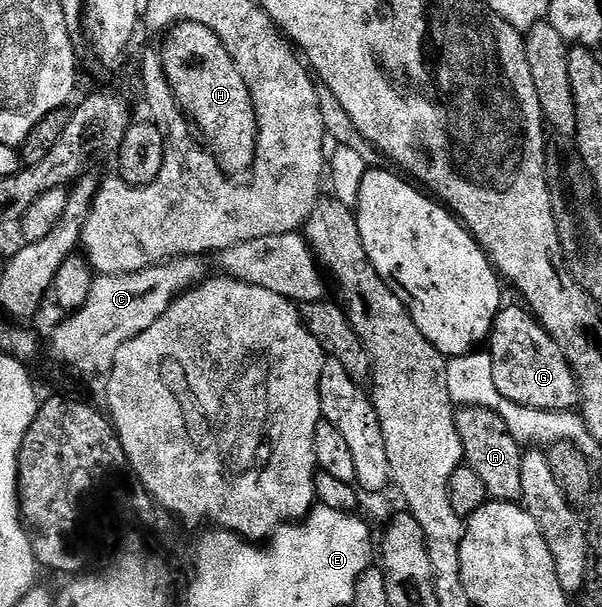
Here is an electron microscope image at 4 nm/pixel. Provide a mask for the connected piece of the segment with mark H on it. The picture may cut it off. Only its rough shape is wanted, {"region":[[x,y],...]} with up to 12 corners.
{"region":[[190,21],[159,52],[174,102],[227,175],[252,170],[253,100]]}

